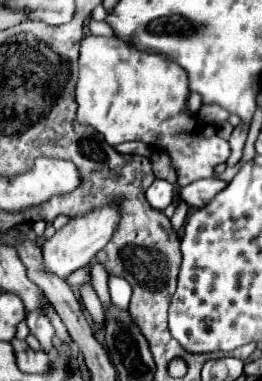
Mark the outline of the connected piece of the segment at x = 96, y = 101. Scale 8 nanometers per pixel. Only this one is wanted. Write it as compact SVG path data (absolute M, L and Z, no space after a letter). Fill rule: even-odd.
M89 35L81 41L79 53L79 81L77 81L77 121L97 129L109 145L125 141L141 141L149 147L159 147L169 153L173 169L177 173L177 185L185 187L197 179L209 179L215 175L215 165L225 163L229 157L229 143L223 141L215 127L209 123L183 121L183 115L193 115L187 107L189 99L189 77L185 69L163 55L141 51L115 37L95 37Z

